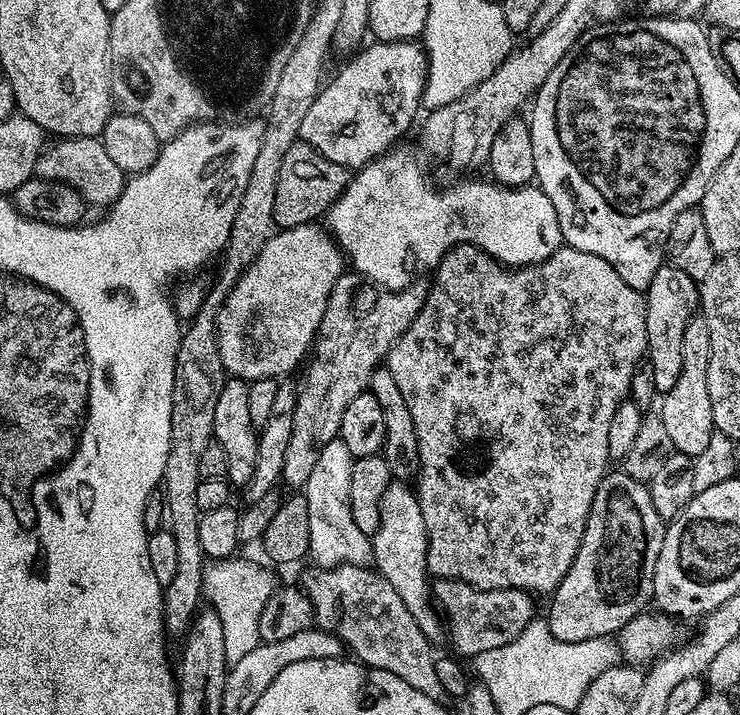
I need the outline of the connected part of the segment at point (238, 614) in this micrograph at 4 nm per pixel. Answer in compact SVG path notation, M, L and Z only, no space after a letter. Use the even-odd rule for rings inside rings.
M229 558L213 560L205 567L202 596L207 607L217 612L222 622L223 641L226 642L226 658L229 665L238 662L245 654L250 654L262 642L258 634L258 618L278 587L272 577L271 567L263 568L252 560Z

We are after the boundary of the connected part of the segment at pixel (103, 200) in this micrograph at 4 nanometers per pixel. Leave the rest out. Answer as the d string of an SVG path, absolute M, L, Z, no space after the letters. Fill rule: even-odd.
M69 136L49 143L36 163L35 175L42 180L57 180L69 184L89 205L111 206L122 194L126 173L106 154L106 146L94 136ZM56 143L56 144L52 144Z

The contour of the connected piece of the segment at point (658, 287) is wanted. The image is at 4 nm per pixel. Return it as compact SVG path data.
M665 262L658 274L654 274L654 282L650 282L646 293L646 362L650 370L654 370L657 393L668 392L670 386L678 382L678 374L682 374L682 334L686 334L686 326L697 315L699 306L700 285L697 280Z

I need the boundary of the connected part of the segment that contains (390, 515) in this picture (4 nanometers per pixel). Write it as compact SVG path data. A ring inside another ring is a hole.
M393 482L386 490L386 494L382 494L378 530L370 539L372 541L371 563L374 565L375 571L379 572L382 578L386 578L386 582L390 582L390 586L394 586L398 598L402 598L402 603L406 606L406 610L410 610L414 622L418 622L418 630L422 630L422 634L426 634L428 640L439 641L439 636L443 637L445 635L446 628L432 599L432 585L428 571L426 522L422 522L422 506L418 502L416 493L407 483Z

